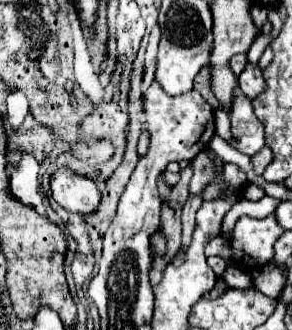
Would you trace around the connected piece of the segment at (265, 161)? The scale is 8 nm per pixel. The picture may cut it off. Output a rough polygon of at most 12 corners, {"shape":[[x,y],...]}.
{"shape":[[263,147],[251,157],[255,175],[263,175],[263,169],[273,159],[269,147]]}

